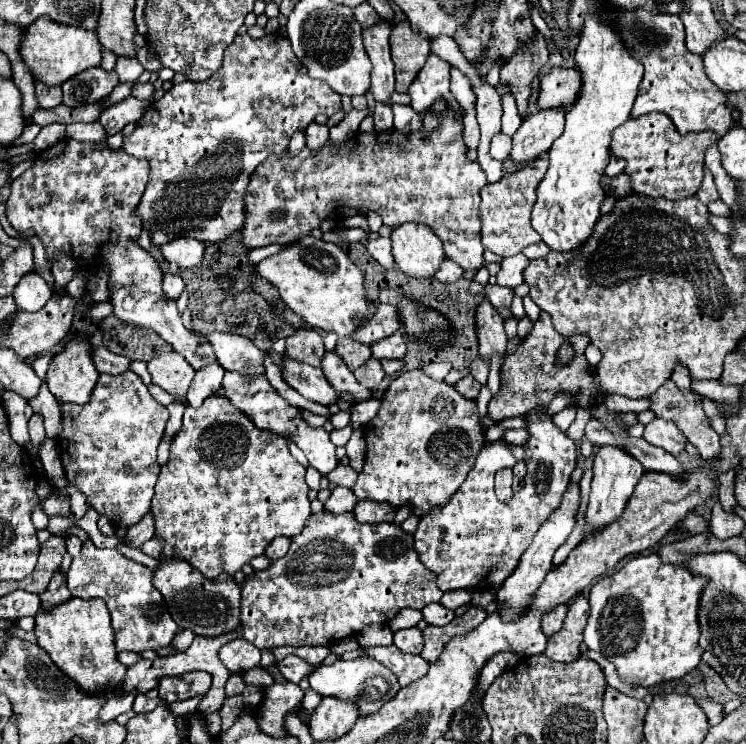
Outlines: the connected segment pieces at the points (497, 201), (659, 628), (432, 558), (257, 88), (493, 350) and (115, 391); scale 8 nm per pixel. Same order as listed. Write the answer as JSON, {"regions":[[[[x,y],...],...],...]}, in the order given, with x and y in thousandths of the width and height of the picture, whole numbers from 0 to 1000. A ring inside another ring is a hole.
{"regions":[[[[718,212],[692,234],[681,234],[662,247],[651,247],[643,255],[643,293],[646,293],[646,331],[670,344],[689,344],[705,331],[724,325],[721,312],[710,304],[710,282],[718,272],[718,253],[727,245],[735,226],[735,212]]],[[[879,745],[853,747],[791,790],[791,828],[783,847],[783,866],[815,884],[826,895],[831,914],[839,919],[869,925],[885,917],[912,914],[938,892],[936,806],[944,788],[946,777],[925,772],[920,761],[890,758]]],[[[732,546],[710,551],[702,562],[708,591],[700,602],[708,637],[700,659],[689,664],[681,680],[670,677],[662,664],[665,632],[692,624],[692,616],[686,616],[686,608],[673,591],[673,597],[662,597],[641,610],[638,626],[627,634],[617,659],[606,664],[601,680],[584,680],[584,685],[563,696],[555,715],[555,737],[563,753],[587,774],[587,790],[592,796],[614,790],[654,793],[673,785],[694,761],[700,742],[710,734],[735,691],[751,680],[764,637],[772,629],[772,594],[740,567]]],[[[332,46],[316,48],[300,70],[295,94],[268,113],[257,113],[244,99],[233,99],[231,118],[196,148],[180,177],[166,185],[166,202],[174,210],[201,218],[201,242],[185,288],[204,325],[217,331],[239,317],[295,325],[322,309],[327,301],[324,263],[343,223],[354,218],[359,207],[381,207],[391,180],[408,175],[426,151],[445,156],[450,148],[456,148],[456,129],[437,116],[437,110],[410,99],[386,51],[375,46],[357,46],[349,54],[338,54]]],[[[649,403],[638,417],[638,438],[641,438],[641,457],[643,457],[643,481],[660,484],[662,476],[678,473],[678,446],[673,425]]],[[[172,497],[158,505],[134,503],[123,524],[123,535],[113,546],[80,540],[80,551],[83,581],[75,594],[80,599],[80,616],[91,653],[105,656],[115,667],[121,683],[126,683],[134,694],[142,694],[150,707],[172,710],[188,702],[188,696],[201,685],[201,672],[206,667],[206,653],[214,634],[214,626],[209,621],[209,602],[227,563],[224,548],[204,535],[185,503]]]]}

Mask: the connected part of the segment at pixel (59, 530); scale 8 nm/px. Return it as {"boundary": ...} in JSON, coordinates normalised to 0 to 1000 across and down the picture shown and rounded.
{"boundary":[[[67,694],[67,702],[62,707],[62,712],[70,720],[91,720],[91,712],[102,707],[99,704],[99,694]]]}

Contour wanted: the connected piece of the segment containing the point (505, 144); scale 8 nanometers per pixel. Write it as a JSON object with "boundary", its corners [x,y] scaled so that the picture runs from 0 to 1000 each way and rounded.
{"boundary":[[[668,177],[668,180],[662,180],[662,185],[657,191],[657,210],[662,215],[676,218],[681,212],[681,207],[684,207],[684,199],[686,199],[686,185],[673,180],[673,177]]]}

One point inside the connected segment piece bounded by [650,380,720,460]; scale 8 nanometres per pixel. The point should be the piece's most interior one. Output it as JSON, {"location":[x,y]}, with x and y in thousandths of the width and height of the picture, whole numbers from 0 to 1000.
{"location":[913,546]}

